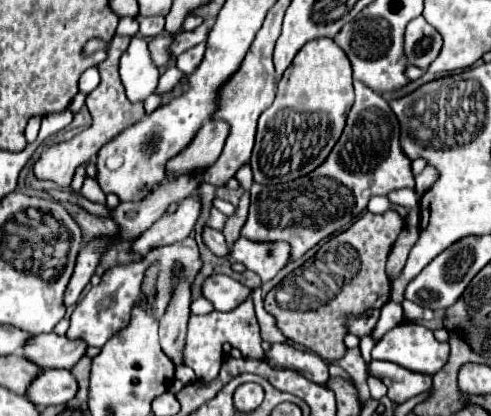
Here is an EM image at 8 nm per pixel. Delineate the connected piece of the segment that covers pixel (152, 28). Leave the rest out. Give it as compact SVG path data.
M138 16L138 22L140 22L140 36L144 36L144 38L156 38L164 32L162 16L150 16L150 18Z

